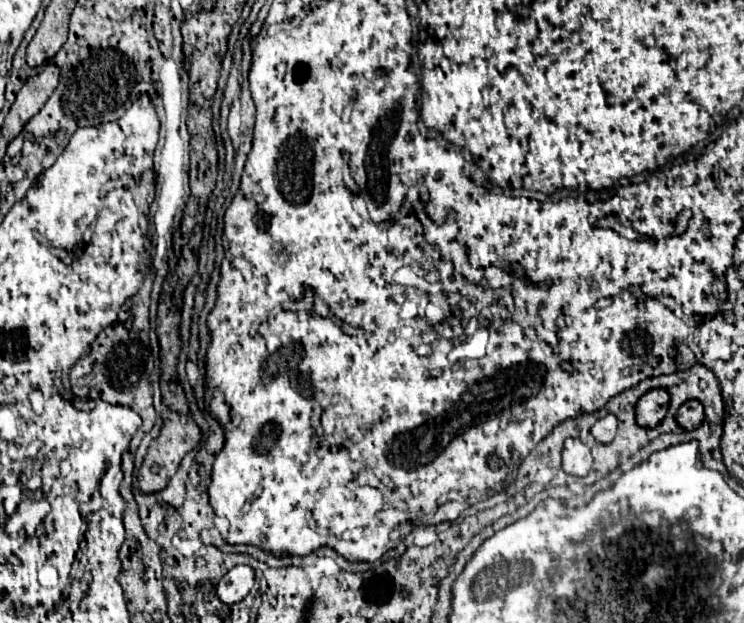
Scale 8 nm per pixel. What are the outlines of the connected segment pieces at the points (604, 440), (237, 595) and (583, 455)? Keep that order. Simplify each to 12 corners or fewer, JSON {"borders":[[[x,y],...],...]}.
{"borders":[[[606,414],[592,426],[598,444],[616,438],[616,416]],[[234,566],[218,582],[216,596],[232,606],[254,586],[250,566]],[[568,438],[562,450],[562,468],[572,476],[588,476],[590,448]]]}

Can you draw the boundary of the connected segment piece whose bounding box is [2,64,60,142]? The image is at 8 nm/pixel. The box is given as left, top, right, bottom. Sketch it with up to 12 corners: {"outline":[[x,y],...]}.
{"outline":[[58,66],[26,80],[4,120],[12,142],[56,90]]}

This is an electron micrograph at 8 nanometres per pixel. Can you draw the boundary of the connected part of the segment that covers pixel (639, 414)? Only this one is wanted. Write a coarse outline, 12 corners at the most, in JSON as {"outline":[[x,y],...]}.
{"outline":[[650,390],[636,404],[636,422],[656,428],[668,412],[668,392]]}

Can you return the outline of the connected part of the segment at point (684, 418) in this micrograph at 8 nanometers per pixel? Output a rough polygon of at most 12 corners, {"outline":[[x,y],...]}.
{"outline":[[696,400],[684,402],[676,422],[696,430],[704,420],[704,408]]}

